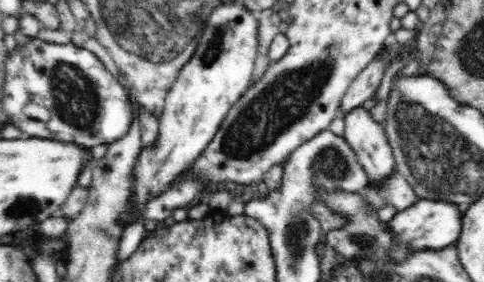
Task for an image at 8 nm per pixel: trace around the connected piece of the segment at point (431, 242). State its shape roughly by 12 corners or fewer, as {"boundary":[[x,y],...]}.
{"boundary":[[420,199],[386,223],[391,262],[455,245],[457,204]]}

